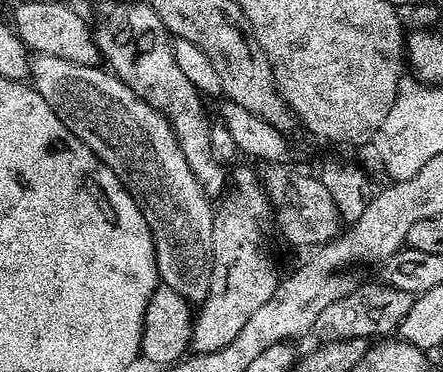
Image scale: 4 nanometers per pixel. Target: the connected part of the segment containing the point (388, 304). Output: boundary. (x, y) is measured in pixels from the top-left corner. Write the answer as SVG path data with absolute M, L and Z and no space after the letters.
M382 283L374 284L356 284L344 297L329 303L329 307L321 311L315 324L317 333L321 335L320 338L348 341L358 337L383 339L394 334L409 312L413 300L412 294L397 291L397 287L389 287Z

